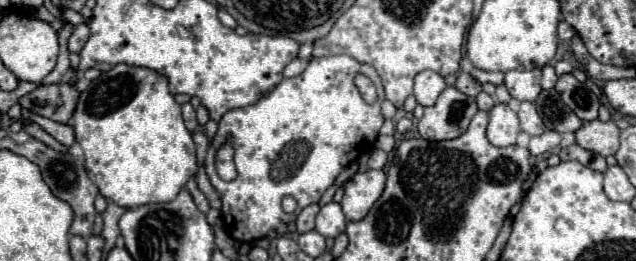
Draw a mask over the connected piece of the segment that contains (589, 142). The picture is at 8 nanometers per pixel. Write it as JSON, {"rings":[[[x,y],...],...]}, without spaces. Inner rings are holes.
{"rings":[[[592,120],[592,122],[584,124],[580,130],[576,130],[576,142],[582,148],[598,152],[602,156],[616,154],[618,146],[620,146],[618,136],[620,136],[620,130],[612,120],[608,120],[608,122]]]}

